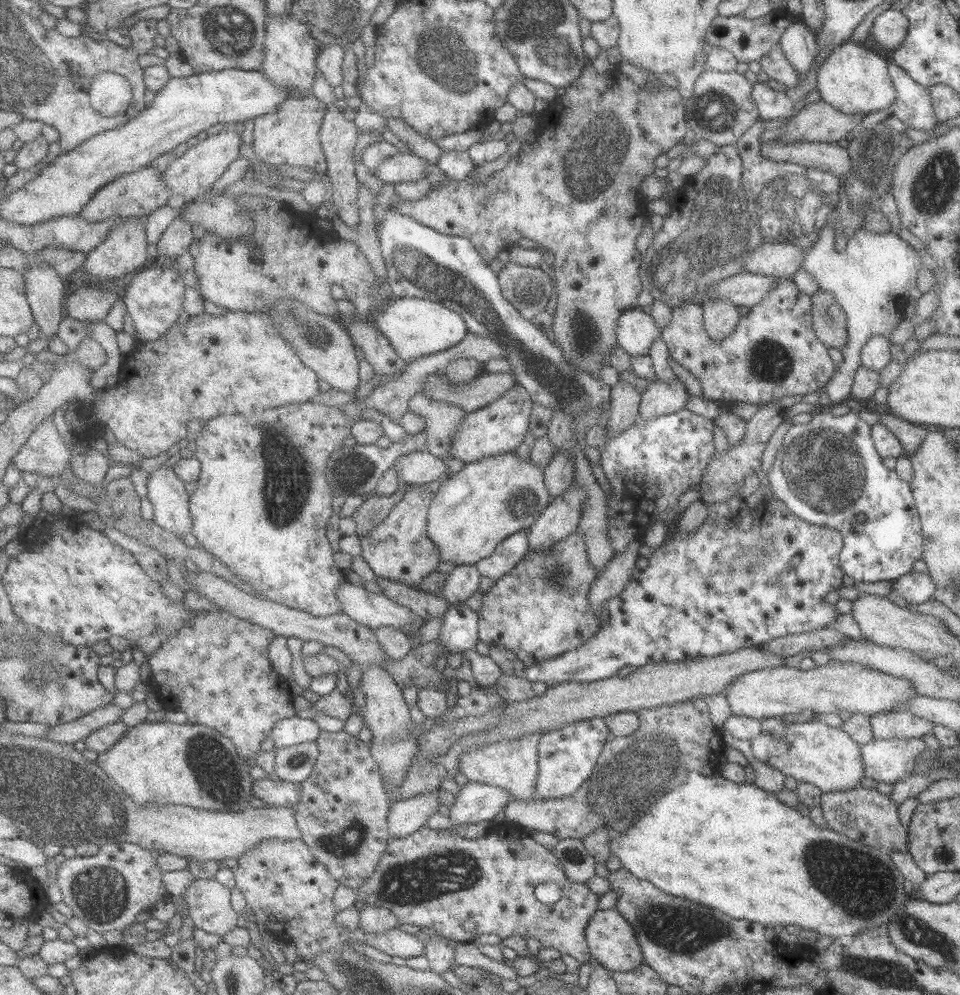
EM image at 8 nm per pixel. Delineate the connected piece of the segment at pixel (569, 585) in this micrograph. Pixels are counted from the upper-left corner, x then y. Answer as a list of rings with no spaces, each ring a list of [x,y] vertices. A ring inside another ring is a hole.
[[[579,532],[570,534],[553,546],[530,549],[508,575],[503,576],[483,595],[482,609],[478,612],[480,640],[488,645],[495,642],[495,646],[515,652],[526,667],[579,649],[600,632],[588,601],[589,584],[593,578],[595,569],[588,560],[586,544]]]

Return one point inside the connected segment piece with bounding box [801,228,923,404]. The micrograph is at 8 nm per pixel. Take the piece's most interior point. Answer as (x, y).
(870, 279)

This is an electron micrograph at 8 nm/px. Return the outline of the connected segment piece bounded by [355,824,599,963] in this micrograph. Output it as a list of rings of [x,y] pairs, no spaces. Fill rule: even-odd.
[[[508,824],[495,825],[488,831],[487,834],[474,839],[461,836],[455,828],[433,829],[429,828],[427,825],[409,836],[391,838],[388,850],[385,851],[384,858],[381,859],[375,875],[373,875],[371,879],[367,880],[368,883],[364,884],[361,888],[358,888],[357,892],[355,892],[357,899],[364,900],[364,905],[377,905],[380,907],[390,908],[401,923],[412,924],[418,927],[427,926],[436,930],[439,934],[441,934],[441,936],[452,940],[453,943],[457,941],[475,941],[477,940],[477,936],[479,934],[496,934],[502,940],[504,938],[509,938],[510,936],[533,936],[541,942],[542,947],[555,948],[560,951],[562,955],[568,954],[569,956],[574,956],[582,963],[588,962],[591,959],[591,953],[589,952],[584,932],[585,927],[587,927],[588,920],[597,910],[597,898],[599,896],[590,891],[585,883],[576,883],[567,877],[564,865],[561,864],[561,861],[554,852],[553,848],[550,849],[547,848],[547,846],[543,846],[543,844],[539,844],[539,842],[535,842],[535,840],[530,837],[530,832],[525,832],[524,830],[515,828]],[[545,882],[558,882],[561,886],[563,886],[564,895],[559,902],[556,902],[555,904],[545,904],[544,902],[537,900],[537,896],[535,896],[536,888],[539,884],[545,884]],[[469,918],[471,918],[477,925],[477,929],[474,932],[468,932],[465,928],[463,928],[463,922],[465,922],[465,920],[469,920]]]

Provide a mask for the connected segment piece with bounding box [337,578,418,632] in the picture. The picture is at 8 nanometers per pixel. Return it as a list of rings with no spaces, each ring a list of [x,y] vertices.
[[[355,578],[342,584],[337,590],[337,597],[349,617],[374,630],[393,626],[395,630],[405,632],[415,624],[415,618],[418,617],[408,606],[401,605],[382,593],[365,590]]]

